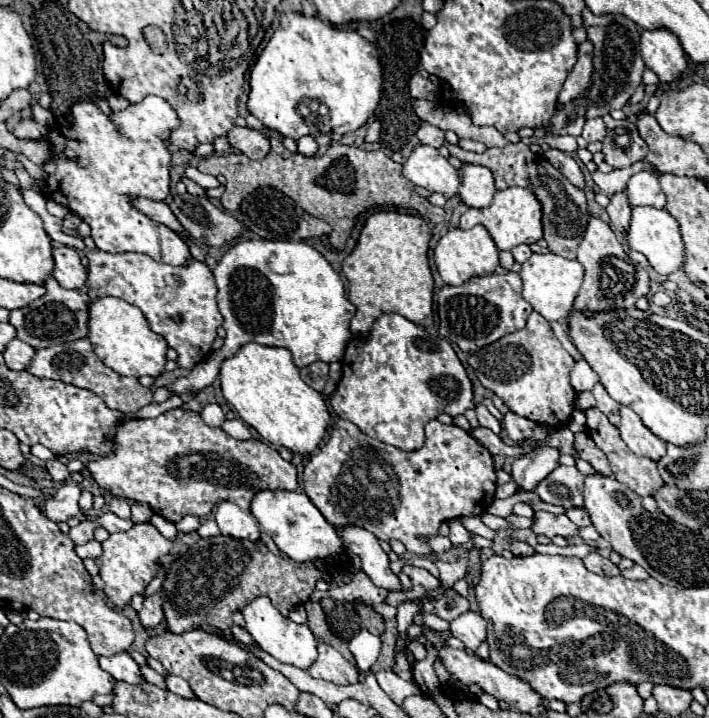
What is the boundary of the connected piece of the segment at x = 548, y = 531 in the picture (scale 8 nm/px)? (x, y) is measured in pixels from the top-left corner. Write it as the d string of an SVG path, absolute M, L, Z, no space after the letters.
M545 511L535 513L535 521L533 521L531 529L533 529L533 533L543 533L549 539L555 535L561 535L565 539L579 535L579 527L575 523L571 523L565 515L553 515L553 513L545 513Z

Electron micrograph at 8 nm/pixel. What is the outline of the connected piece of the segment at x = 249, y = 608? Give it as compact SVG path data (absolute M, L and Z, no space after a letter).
M261 595L255 597L251 603L243 607L243 617L245 617L245 629L251 633L251 637L263 647L267 653L271 653L275 659L281 663L289 663L301 669L307 669L315 659L317 659L317 641L307 625L299 625L291 621L289 617L283 617L271 603L269 597Z

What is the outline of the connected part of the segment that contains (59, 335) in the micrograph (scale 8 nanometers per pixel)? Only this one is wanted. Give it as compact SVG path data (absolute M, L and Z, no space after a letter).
M53 277L45 281L47 293L27 307L15 309L9 317L9 323L17 329L17 337L25 343L29 343L33 349L43 349L51 347L63 341L73 341L81 339L87 335L87 305L89 305L89 295L77 289L63 289Z

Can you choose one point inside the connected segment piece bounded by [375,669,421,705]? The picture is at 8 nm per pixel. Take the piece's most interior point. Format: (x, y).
(395, 687)

